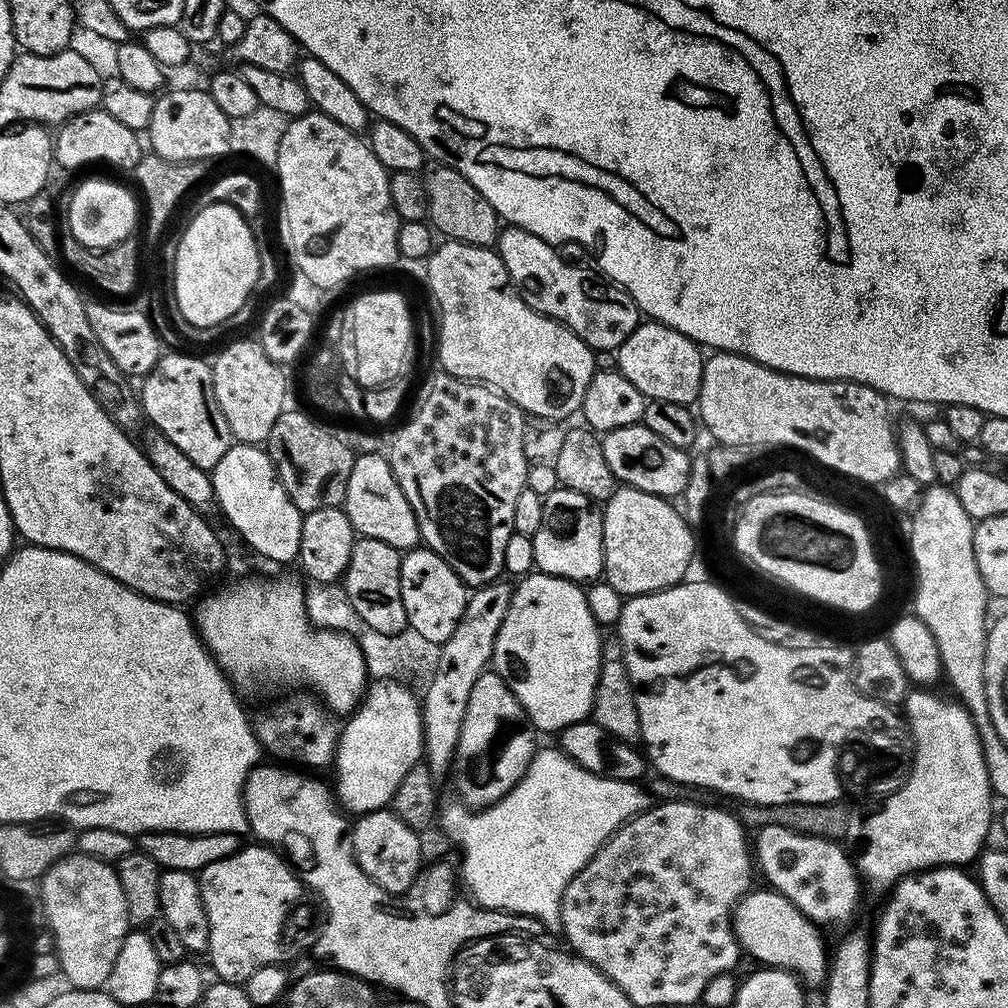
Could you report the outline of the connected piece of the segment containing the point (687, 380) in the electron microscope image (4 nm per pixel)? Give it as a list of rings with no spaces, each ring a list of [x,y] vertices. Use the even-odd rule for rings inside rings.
[[[641,322],[634,334],[630,334],[630,338],[626,338],[626,342],[615,349],[615,354],[619,372],[630,378],[630,382],[634,382],[634,386],[638,386],[648,400],[678,402],[689,406],[699,401],[706,356],[701,345],[686,334],[664,324]]]

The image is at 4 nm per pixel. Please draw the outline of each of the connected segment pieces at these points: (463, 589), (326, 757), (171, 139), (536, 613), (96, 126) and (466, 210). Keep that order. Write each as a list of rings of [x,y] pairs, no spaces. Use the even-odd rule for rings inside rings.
[[[417,546],[409,548],[400,557],[400,581],[402,582],[402,606],[406,609],[408,627],[422,634],[429,642],[440,645],[454,634],[458,622],[462,622],[462,610],[466,610],[466,602],[470,595],[469,585],[458,578],[458,574],[433,548]]]
[[[300,695],[304,696],[288,696],[270,705],[260,717],[255,717],[256,739],[260,741],[261,749],[277,761],[303,766],[308,770],[320,770],[316,768],[324,768],[327,764],[329,767],[335,761],[341,725],[336,724],[337,717],[315,695]]]
[[[180,88],[177,92],[166,92],[156,96],[154,114],[146,130],[147,147],[149,144],[152,147],[149,149],[155,155],[179,164],[193,160],[211,162],[215,156],[228,156],[231,120],[226,114],[222,114],[222,110],[218,110],[208,91]]]
[[[533,570],[513,587],[491,667],[510,686],[537,733],[558,734],[574,722],[589,719],[601,643],[602,628],[586,606],[585,589],[577,581]]]
[[[103,110],[83,112],[71,116],[59,125],[54,136],[54,160],[64,168],[84,168],[87,164],[117,164],[120,168],[135,169],[142,155],[142,140],[130,126],[110,118]]]
[[[441,163],[432,167],[436,168],[430,169],[429,167],[423,173],[428,199],[427,219],[431,227],[441,237],[444,235],[444,238],[457,244],[492,248],[495,245],[496,237],[502,231],[502,221],[496,215],[494,206],[490,206],[490,202],[486,202],[486,198],[482,198],[479,190],[462,174],[458,174],[458,170]]]

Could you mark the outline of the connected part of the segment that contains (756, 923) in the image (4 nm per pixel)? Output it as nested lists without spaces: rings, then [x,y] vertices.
[[[749,891],[748,895],[743,896],[732,913],[732,929],[736,932],[736,941],[740,943],[741,949],[747,955],[749,952],[754,959],[760,960],[756,962],[761,965],[785,968],[799,976],[805,985],[823,985],[830,967],[830,952],[829,949],[824,949],[824,940],[820,937],[821,929],[781,892],[756,891]]]

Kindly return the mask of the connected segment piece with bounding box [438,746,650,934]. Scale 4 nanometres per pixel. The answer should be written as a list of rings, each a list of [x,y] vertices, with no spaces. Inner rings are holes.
[[[541,747],[537,751],[536,756],[530,762],[530,766],[526,770],[526,774],[522,774],[522,778],[514,786],[514,790],[507,792],[498,802],[494,802],[489,808],[481,808],[473,810],[463,802],[455,802],[448,809],[443,809],[442,815],[439,817],[439,827],[444,827],[444,832],[460,847],[460,852],[464,855],[464,876],[462,872],[462,880],[468,883],[471,899],[479,904],[482,908],[499,908],[502,912],[515,912],[518,916],[533,916],[535,920],[539,920],[544,925],[545,933],[559,933],[562,929],[562,918],[560,917],[560,903],[564,897],[564,891],[569,882],[571,882],[578,872],[586,866],[586,862],[590,862],[590,858],[594,858],[597,850],[611,838],[622,825],[627,824],[633,816],[639,816],[640,813],[648,811],[650,807],[650,796],[647,791],[639,783],[631,780],[611,780],[610,778],[602,778],[598,774],[590,774],[590,770],[582,770],[582,766],[578,766],[573,762],[565,752],[561,752],[559,747],[552,748]]]

